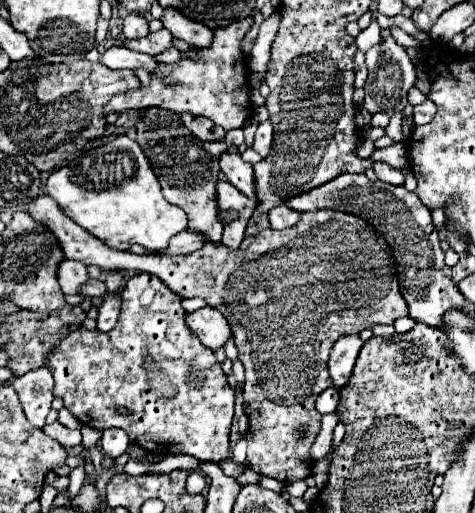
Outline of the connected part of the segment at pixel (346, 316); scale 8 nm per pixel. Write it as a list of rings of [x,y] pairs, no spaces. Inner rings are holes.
[[[49,195],[33,199],[27,207],[27,213],[57,237],[67,259],[81,261],[83,265],[97,265],[105,271],[131,269],[157,275],[179,297],[201,297],[207,301],[207,305],[225,315],[239,351],[239,359],[245,365],[243,401],[245,415],[249,419],[249,427],[245,433],[245,467],[283,483],[309,477],[315,465],[315,461],[311,459],[311,445],[321,431],[321,413],[315,409],[315,399],[321,391],[331,387],[327,361],[333,343],[343,335],[359,335],[363,329],[371,329],[377,323],[393,323],[395,319],[409,313],[399,291],[395,261],[391,257],[387,241],[365,219],[349,215],[345,211],[325,209],[303,213],[295,227],[283,231],[261,231],[245,251],[205,243],[199,251],[177,257],[113,251],[99,239],[89,235],[85,229],[81,229],[77,223],[73,223],[67,215],[63,215],[63,211],[59,211],[57,207],[57,201]],[[303,429],[305,435],[297,437],[297,433]]]

